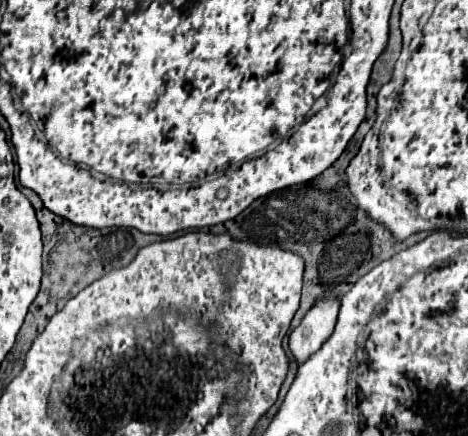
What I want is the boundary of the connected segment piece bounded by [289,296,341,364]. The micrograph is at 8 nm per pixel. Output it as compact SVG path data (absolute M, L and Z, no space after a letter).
M323 296L315 306L303 316L301 324L289 336L289 348L299 364L303 364L313 352L317 352L323 342L331 336L341 300Z

